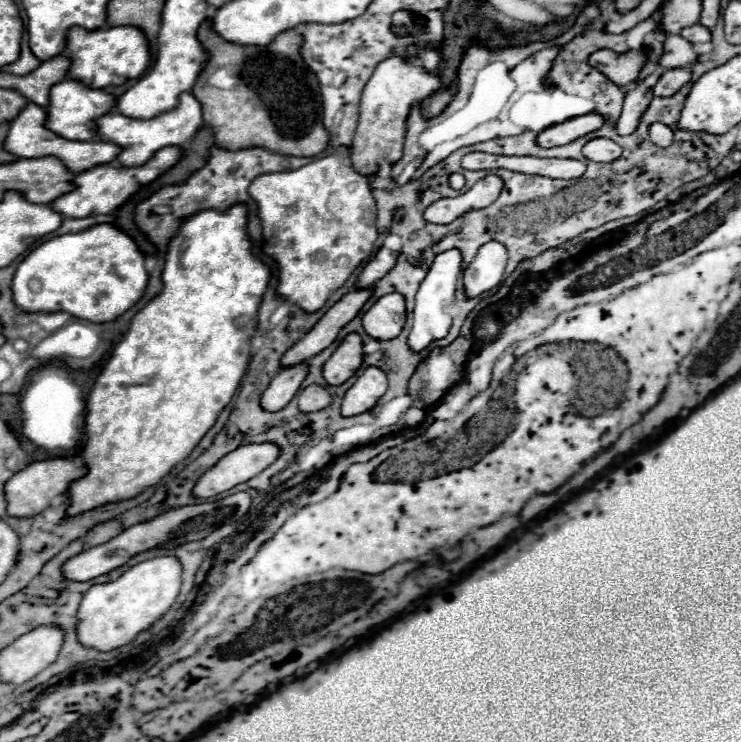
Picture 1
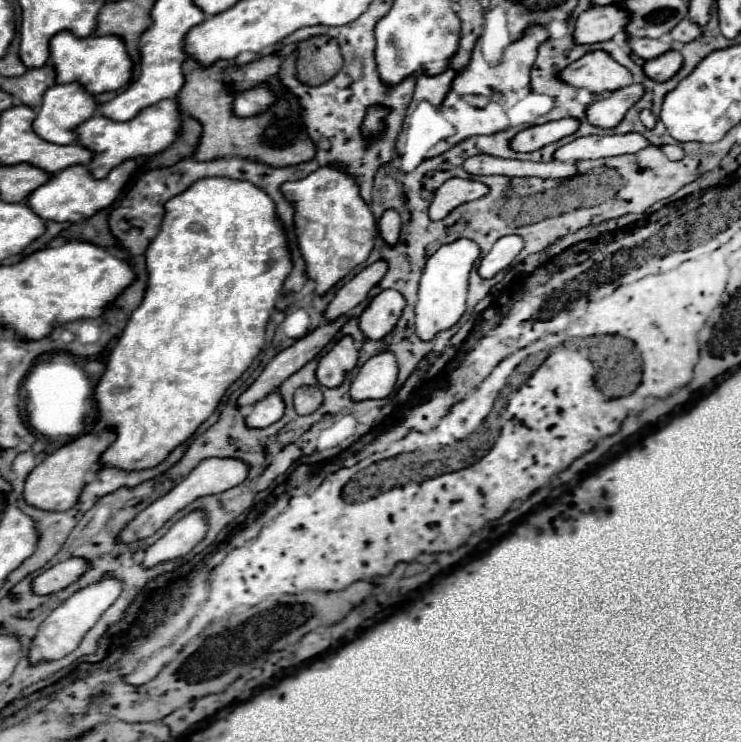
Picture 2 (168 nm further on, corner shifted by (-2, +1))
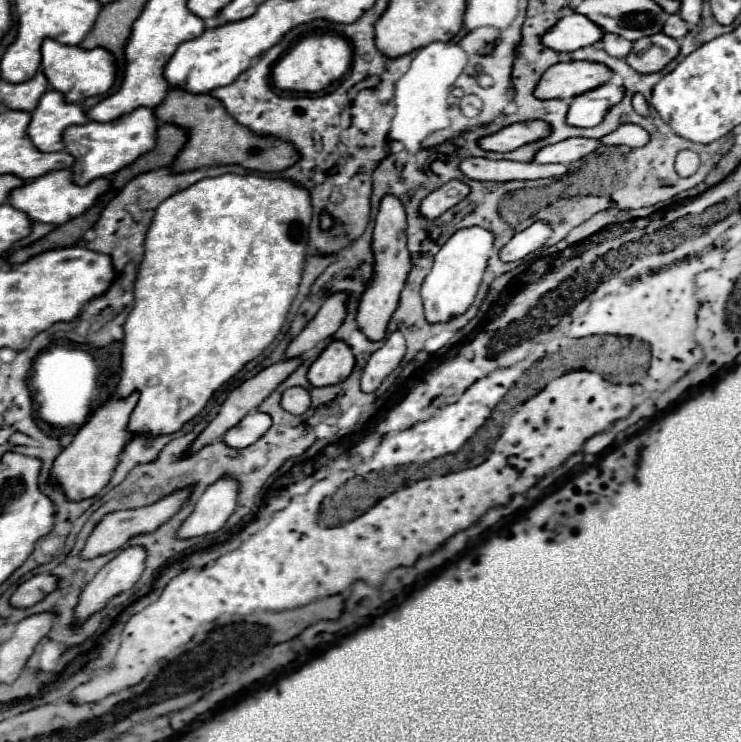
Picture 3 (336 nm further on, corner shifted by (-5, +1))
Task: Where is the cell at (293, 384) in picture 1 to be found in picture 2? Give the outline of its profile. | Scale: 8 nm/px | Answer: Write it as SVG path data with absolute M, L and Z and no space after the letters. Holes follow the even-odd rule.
M274 390L266 398L258 400L252 406L252 410L246 412L246 424L254 426L254 428L266 428L266 426L270 426L282 418L284 408L286 408L284 398L280 396L278 390Z

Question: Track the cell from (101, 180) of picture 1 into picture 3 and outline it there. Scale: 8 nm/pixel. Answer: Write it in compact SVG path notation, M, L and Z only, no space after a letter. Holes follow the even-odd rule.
M53 170L53 172L47 172L35 180L25 182L23 186L15 188L9 194L9 204L13 208L25 212L27 218L33 222L59 226L71 218L81 216L89 206L93 206L93 202L97 202L97 198L101 194L105 194L105 190L109 190L109 180L105 180L105 178L97 178L85 186L73 186L71 170Z

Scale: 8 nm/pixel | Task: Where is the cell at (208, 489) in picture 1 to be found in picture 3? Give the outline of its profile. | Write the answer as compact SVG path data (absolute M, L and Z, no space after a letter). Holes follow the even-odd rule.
M181 490L181 494L169 494L169 498L163 498L161 502L155 502L155 504L149 504L149 506L143 506L143 508L117 510L117 512L105 514L105 516L97 522L97 526L93 528L91 536L87 538L87 544L85 544L85 548L81 550L81 558L89 560L89 558L97 558L97 556L101 556L101 554L119 550L121 546L127 544L129 538L133 538L133 536L137 536L137 534L143 534L143 532L149 532L149 530L157 530L157 526L165 524L165 522L181 508L181 502L185 502L185 498L189 498L189 490Z

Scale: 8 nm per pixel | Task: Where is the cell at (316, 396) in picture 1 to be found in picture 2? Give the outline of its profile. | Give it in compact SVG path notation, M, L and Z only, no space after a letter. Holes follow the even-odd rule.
M302 386L294 392L294 410L298 414L312 414L324 402L324 396L318 386Z

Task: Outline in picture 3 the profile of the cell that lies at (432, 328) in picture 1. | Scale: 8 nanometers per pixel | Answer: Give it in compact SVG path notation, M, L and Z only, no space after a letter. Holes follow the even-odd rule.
M471 226L457 230L437 252L433 268L421 286L421 298L425 304L425 316L429 322L447 322L451 316L463 314L477 294L477 288L483 280L489 256L493 252L493 232Z

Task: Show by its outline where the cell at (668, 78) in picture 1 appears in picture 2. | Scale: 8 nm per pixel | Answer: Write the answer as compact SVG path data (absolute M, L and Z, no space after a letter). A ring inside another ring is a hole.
M670 50L666 54L662 54L662 58L654 58L650 62L644 64L644 72L648 78L652 78L654 82L666 82L670 80L676 72L680 72L680 68L684 66L682 54L678 50Z

